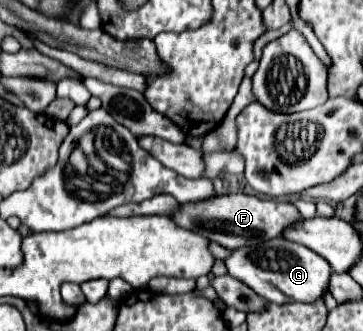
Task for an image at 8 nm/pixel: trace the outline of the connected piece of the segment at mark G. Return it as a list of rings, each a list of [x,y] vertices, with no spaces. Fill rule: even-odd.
[[[283,237],[257,243],[255,247],[233,249],[231,255],[225,259],[225,267],[231,277],[251,287],[259,297],[279,305],[291,301],[311,303],[323,297],[323,291],[327,289],[331,277],[331,267],[325,259],[315,255],[315,251],[309,251],[307,247],[291,243]]]

